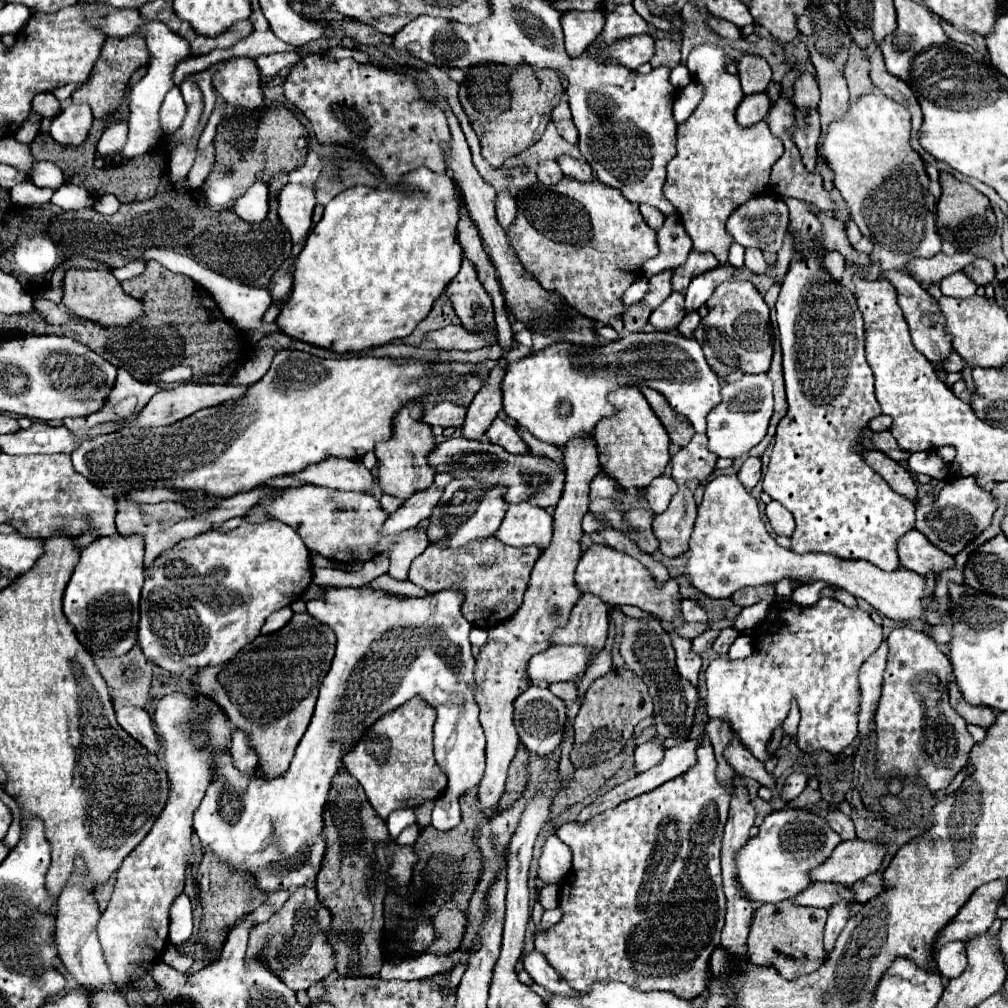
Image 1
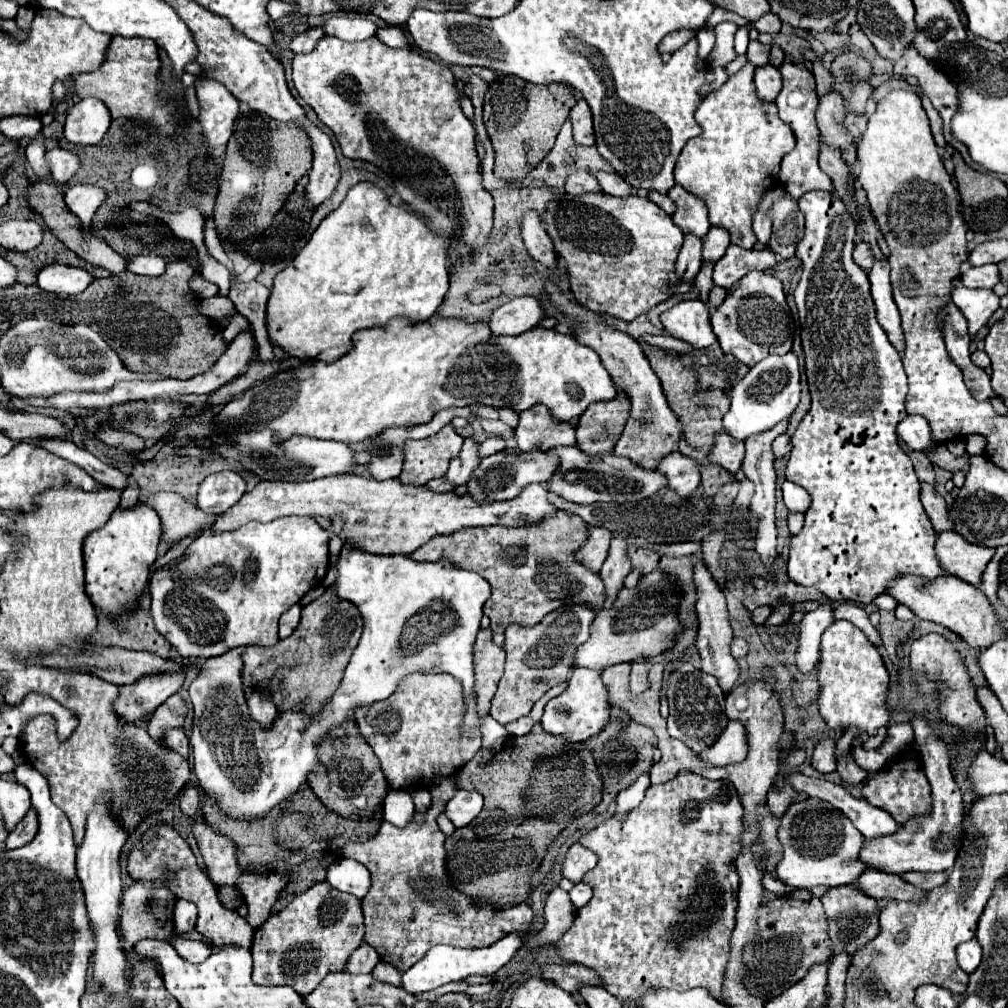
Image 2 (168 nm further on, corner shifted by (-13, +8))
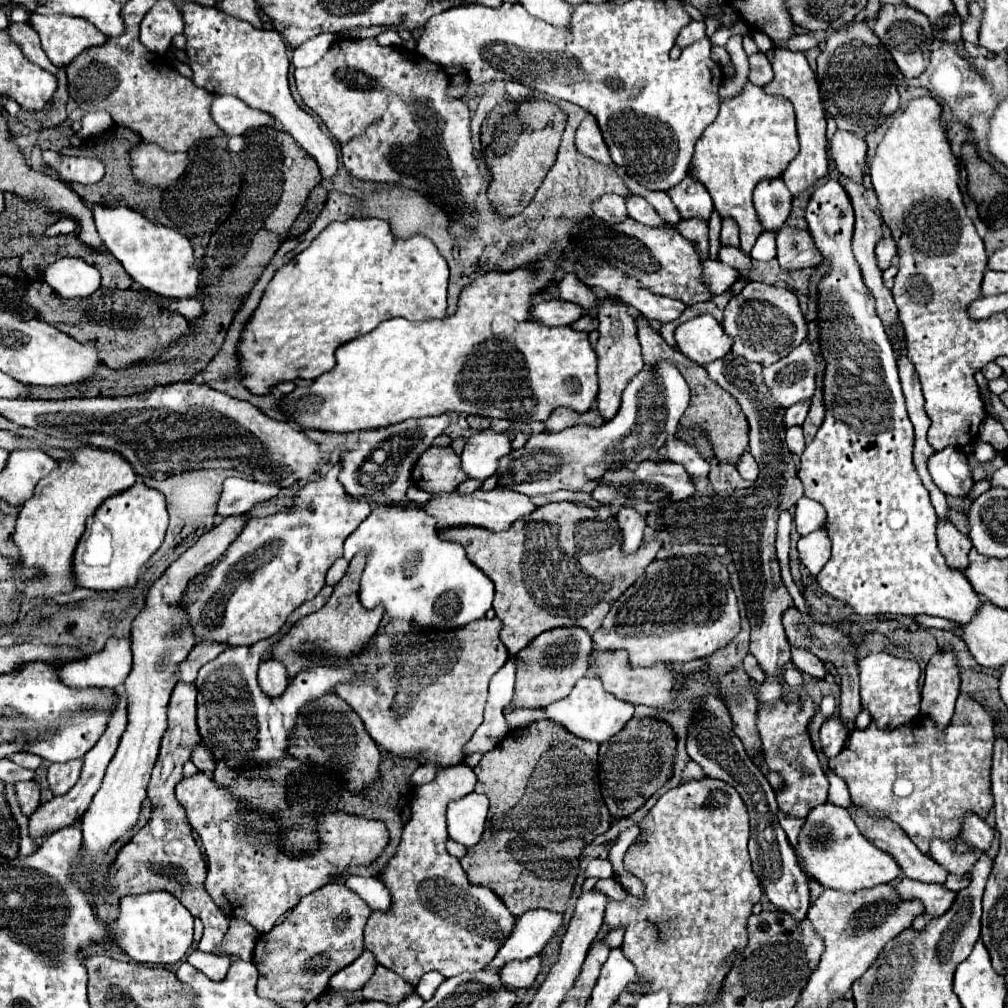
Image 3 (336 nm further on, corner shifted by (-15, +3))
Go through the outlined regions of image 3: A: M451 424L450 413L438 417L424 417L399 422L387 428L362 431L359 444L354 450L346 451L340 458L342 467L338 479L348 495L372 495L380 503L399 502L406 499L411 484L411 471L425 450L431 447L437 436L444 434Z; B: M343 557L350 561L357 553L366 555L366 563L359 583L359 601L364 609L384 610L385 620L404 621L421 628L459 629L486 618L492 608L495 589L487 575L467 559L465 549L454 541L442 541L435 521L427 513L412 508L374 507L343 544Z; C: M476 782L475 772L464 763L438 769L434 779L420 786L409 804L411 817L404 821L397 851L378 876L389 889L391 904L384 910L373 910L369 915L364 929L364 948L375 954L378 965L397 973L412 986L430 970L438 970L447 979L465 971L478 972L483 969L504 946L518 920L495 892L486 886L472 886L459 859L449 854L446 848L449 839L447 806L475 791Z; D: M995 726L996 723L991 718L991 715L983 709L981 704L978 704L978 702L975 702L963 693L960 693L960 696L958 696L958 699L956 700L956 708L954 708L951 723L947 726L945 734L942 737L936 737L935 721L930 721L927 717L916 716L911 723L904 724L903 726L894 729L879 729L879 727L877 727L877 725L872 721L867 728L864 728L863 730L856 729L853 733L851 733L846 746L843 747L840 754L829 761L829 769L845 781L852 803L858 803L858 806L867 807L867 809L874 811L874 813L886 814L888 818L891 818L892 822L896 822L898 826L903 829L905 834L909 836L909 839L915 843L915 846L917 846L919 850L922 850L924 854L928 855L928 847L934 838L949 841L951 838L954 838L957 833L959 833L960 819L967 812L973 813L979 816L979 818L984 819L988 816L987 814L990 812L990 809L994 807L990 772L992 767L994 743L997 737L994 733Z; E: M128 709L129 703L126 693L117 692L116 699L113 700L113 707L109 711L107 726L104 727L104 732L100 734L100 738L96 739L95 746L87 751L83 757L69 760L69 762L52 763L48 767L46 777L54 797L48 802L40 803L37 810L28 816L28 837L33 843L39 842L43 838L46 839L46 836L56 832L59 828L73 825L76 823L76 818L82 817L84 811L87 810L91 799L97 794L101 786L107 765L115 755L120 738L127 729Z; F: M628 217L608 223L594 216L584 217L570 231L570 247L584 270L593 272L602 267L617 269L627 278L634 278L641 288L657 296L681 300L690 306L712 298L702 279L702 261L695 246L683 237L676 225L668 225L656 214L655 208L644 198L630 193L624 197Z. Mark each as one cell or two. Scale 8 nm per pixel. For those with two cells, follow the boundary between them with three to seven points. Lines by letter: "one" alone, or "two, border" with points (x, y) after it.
A: one
B: one
C: one
D: one
E: two, border (83, 757), (82, 768), (76, 782), (67, 793), (54, 797)
F: two, border (628, 217), (630, 216), (647, 225), (666, 223)

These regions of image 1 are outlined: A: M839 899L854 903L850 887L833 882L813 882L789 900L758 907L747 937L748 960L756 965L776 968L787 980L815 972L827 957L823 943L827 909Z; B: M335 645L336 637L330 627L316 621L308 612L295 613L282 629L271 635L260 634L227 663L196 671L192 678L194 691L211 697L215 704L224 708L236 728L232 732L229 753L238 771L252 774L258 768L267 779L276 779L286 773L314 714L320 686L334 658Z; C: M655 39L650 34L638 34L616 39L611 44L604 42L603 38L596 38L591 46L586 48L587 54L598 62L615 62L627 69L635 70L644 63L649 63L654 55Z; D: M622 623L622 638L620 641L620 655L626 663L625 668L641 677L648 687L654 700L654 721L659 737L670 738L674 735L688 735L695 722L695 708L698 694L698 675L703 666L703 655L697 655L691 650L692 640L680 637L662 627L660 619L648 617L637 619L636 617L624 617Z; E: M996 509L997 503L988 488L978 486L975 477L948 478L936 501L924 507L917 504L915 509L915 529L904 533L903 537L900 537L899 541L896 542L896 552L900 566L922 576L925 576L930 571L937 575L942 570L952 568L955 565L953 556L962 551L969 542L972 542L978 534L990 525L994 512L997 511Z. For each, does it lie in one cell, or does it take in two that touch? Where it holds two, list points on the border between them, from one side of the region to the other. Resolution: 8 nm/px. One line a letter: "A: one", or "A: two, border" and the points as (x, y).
A: two, border (790, 899), (799, 906), (823, 907), (826, 910)
B: two, border (236, 729), (238, 728), (245, 735), (248, 745), (255, 752), (257, 767)
C: one
D: two, border (671, 632), (671, 645), (674, 649), (676, 671), (681, 678), (686, 680), (697, 691)
E: two, border (915, 528), (933, 544), (953, 555)

